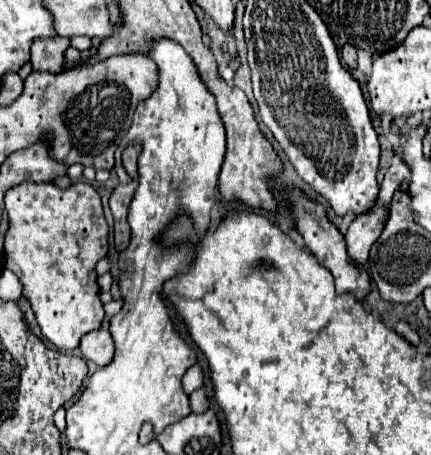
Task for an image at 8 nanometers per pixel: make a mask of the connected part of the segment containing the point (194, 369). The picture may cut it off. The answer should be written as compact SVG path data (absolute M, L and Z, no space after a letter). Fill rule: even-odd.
M195 364L195 366L191 366L187 372L185 372L185 376L183 376L183 390L185 390L185 394L191 394L193 390L197 390L197 388L201 388L203 386L203 372L201 372L201 368Z

